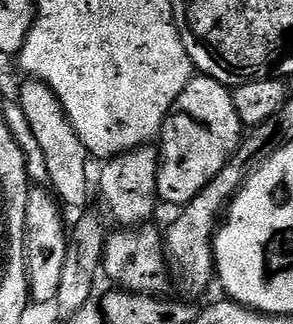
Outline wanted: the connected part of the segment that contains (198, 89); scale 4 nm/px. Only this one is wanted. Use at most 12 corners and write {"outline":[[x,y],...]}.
{"outline":[[197,74],[160,132],[157,196],[198,197],[245,131],[232,91]]}

